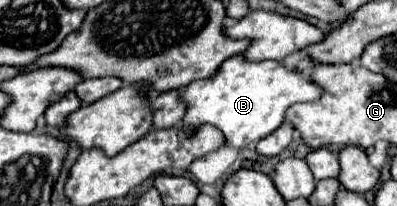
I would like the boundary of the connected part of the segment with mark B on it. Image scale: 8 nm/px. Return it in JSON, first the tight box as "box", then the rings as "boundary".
{"box":[182,53,320,147],"boundary":[[[240,53],[226,59],[212,77],[192,81],[182,91],[182,99],[188,103],[182,125],[188,133],[194,133],[194,129],[202,123],[216,125],[224,133],[226,145],[246,147],[276,131],[284,123],[290,105],[318,101],[320,97],[320,85],[316,85],[310,77],[304,77],[300,71],[286,67],[280,61],[248,61]]]}

